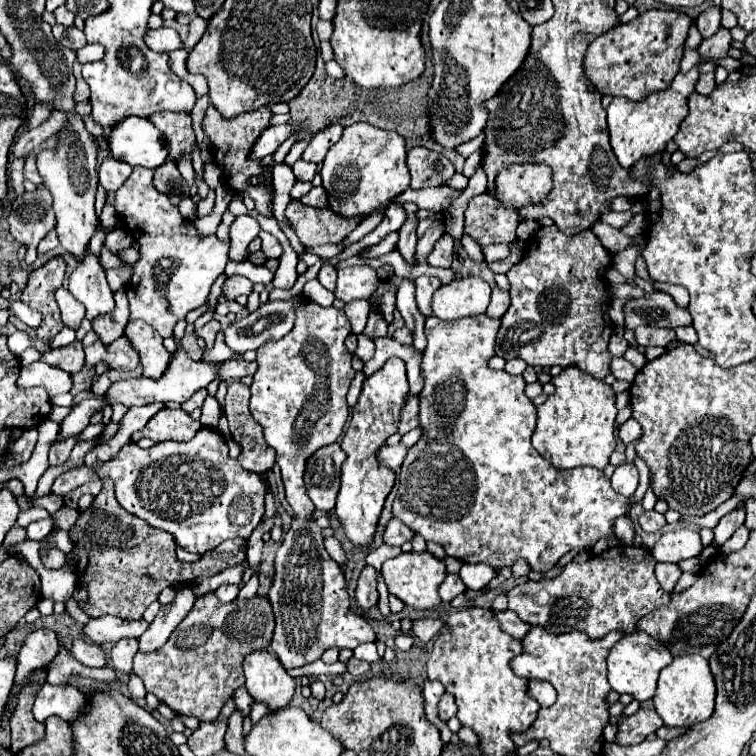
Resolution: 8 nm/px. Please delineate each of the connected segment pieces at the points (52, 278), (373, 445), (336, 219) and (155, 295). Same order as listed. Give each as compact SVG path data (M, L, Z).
M61 256L51 258L41 268L29 274L29 282L21 292L21 300L43 314L43 322L35 328L35 334L41 338L43 344L51 344L53 336L63 330L61 312L55 302L55 290L63 284L65 278L65 260Z
M389 358L383 368L365 378L361 396L351 410L351 422L341 442L341 448L347 452L347 460L341 470L341 488L335 504L335 514L341 528L345 530L345 536L355 548L369 548L373 544L385 498L395 484L393 470L377 464L375 452L391 434L395 434L395 422L399 420L399 412L405 404L405 392L409 392L405 362L399 358Z
M291 200L285 216L291 220L293 230L305 246L343 242L365 220L365 216L343 218L333 210L305 206L301 200Z
M137 166L133 168L133 172L125 180L125 184L115 192L117 216L119 216L119 220L125 222L125 228L129 228L131 236L137 238L139 254L141 254L141 258L131 266L133 276L131 276L129 284L125 286L125 292L127 292L127 298L129 298L129 308L131 308L129 320L145 320L163 338L173 336L175 324L179 320L183 320L187 316L187 312L191 312L193 308L199 308L201 304L205 304L207 294L211 290L211 284L225 270L227 252L229 252L227 242L221 242L215 234L201 236L195 230L193 222L185 220L179 214L179 208L173 206L167 200L169 198L165 194L157 192L155 186L153 186L153 172L149 168L137 168Z

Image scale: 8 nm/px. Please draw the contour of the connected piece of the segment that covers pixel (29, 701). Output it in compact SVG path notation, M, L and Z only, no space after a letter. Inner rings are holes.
M43 668L33 670L31 672L31 682L19 694L19 704L17 704L17 708L13 712L13 718L11 718L11 748L9 750L13 754L17 754L25 746L37 744L41 740L41 738L37 738L37 734L33 734L33 724L37 724L37 722L33 722L31 706L33 706L35 694L45 684L45 676L47 676L47 672Z

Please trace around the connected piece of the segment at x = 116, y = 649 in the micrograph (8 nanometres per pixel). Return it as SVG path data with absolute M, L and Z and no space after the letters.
M125 638L115 642L111 656L109 656L109 664L113 666L115 672L121 674L131 674L133 672L133 659L137 654L137 640L135 638Z

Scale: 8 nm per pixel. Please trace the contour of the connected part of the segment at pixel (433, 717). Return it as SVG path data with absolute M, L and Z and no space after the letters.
M427 680L425 686L423 686L423 698L425 698L425 716L431 720L431 724L435 726L441 726L441 720L439 720L439 712L437 712L437 704L439 704L439 698L445 694L445 688L439 684L439 682L433 682L433 680Z

